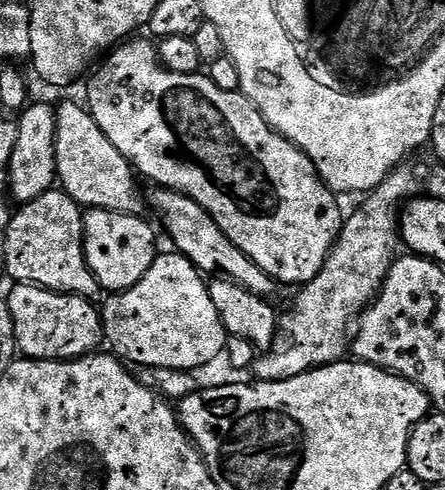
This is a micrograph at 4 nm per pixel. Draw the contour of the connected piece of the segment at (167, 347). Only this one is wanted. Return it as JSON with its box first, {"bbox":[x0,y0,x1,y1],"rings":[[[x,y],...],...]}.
{"bbox":[101,250,226,372],"rings":[[[169,250],[155,255],[148,274],[136,286],[123,292],[115,292],[105,301],[101,309],[105,343],[111,344],[113,355],[130,366],[143,364],[153,368],[175,368],[181,372],[199,370],[205,364],[221,357],[226,350],[226,327],[220,322],[220,314],[216,314],[216,305],[212,302],[209,283],[203,273],[189,258],[177,250]]]}

